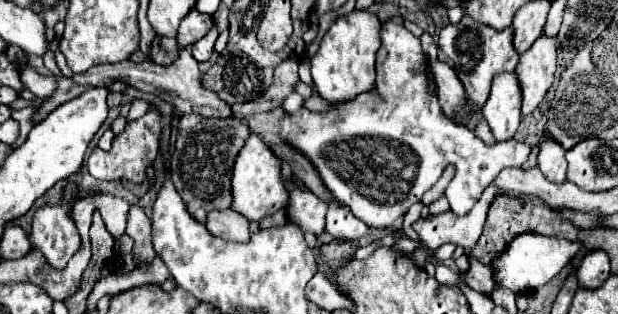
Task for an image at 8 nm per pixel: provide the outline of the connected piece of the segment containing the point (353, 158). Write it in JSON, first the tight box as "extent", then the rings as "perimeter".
{"extent":[282,22,532,230],"perimeter":[[[398,22],[382,24],[382,44],[376,58],[376,94],[358,96],[352,102],[338,104],[326,112],[312,112],[302,108],[298,114],[292,114],[282,120],[282,136],[290,146],[302,150],[322,174],[324,184],[332,194],[348,206],[356,218],[366,222],[374,230],[384,230],[388,226],[400,224],[408,208],[422,198],[430,186],[434,186],[448,164],[456,166],[456,176],[447,188],[446,197],[450,209],[464,216],[480,198],[482,190],[492,184],[498,172],[506,166],[522,166],[530,156],[532,146],[510,138],[498,142],[496,146],[484,146],[466,126],[452,122],[440,108],[438,100],[428,94],[428,60],[422,52],[420,38],[408,32]]]}

